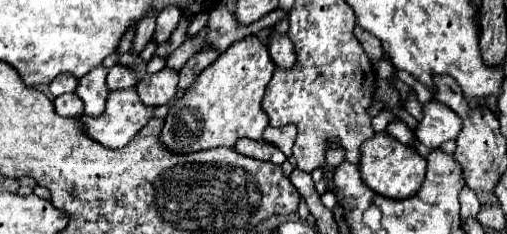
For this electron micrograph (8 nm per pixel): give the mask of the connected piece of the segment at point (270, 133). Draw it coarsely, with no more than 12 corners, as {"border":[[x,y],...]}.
{"border":[[296,125],[268,127],[264,141],[276,145],[292,161]]}

